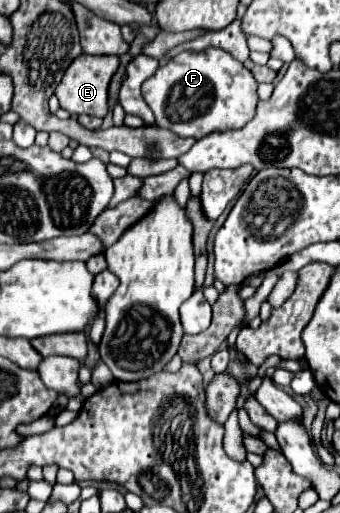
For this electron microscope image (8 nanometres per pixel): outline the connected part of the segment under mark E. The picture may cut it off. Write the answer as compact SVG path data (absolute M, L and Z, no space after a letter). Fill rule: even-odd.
M81 54L71 62L67 72L63 74L61 84L55 90L55 96L59 98L61 108L67 112L79 116L79 114L89 114L89 116L99 116L103 118L109 112L109 82L113 74L119 68L119 58L115 56L87 56Z

